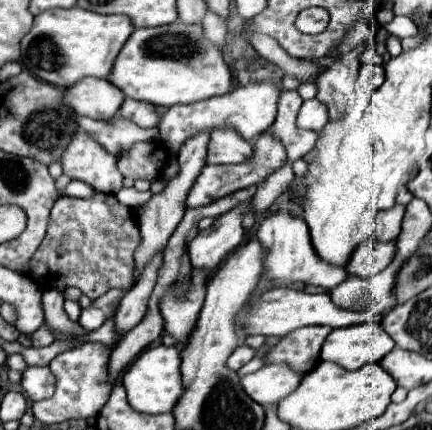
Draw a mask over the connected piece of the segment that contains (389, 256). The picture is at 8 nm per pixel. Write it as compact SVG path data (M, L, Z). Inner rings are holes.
M372 237L366 243L360 243L350 257L346 271L356 277L370 277L384 271L394 259L394 241L392 243L376 243Z

